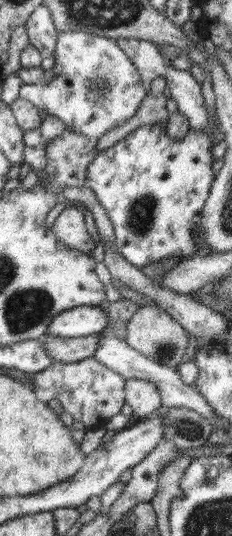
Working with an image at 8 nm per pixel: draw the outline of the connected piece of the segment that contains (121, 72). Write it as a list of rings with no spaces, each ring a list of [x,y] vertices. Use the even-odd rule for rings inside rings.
[[[58,31],[58,34],[52,68],[53,79],[37,84],[22,84],[19,97],[32,102],[39,112],[45,110],[45,114],[56,116],[75,132],[89,138],[100,138],[135,115],[148,90],[134,62],[131,62],[125,52],[117,46],[115,40],[87,31]]]

